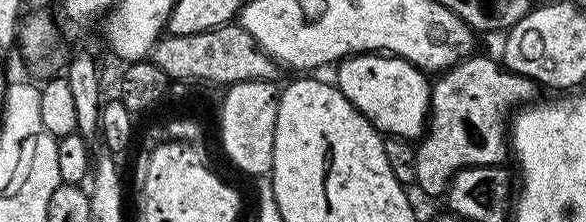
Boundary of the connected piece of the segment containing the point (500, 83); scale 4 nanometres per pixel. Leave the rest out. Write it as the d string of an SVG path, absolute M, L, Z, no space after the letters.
M472 54L446 72L438 73L437 79L431 85L429 123L415 149L417 178L414 187L420 188L427 196L442 197L460 168L490 168L502 165L503 159L506 156L508 159L509 156L509 117L520 106L530 105L536 99L537 85L534 80L507 71L498 59L490 60L487 56L479 55Z

